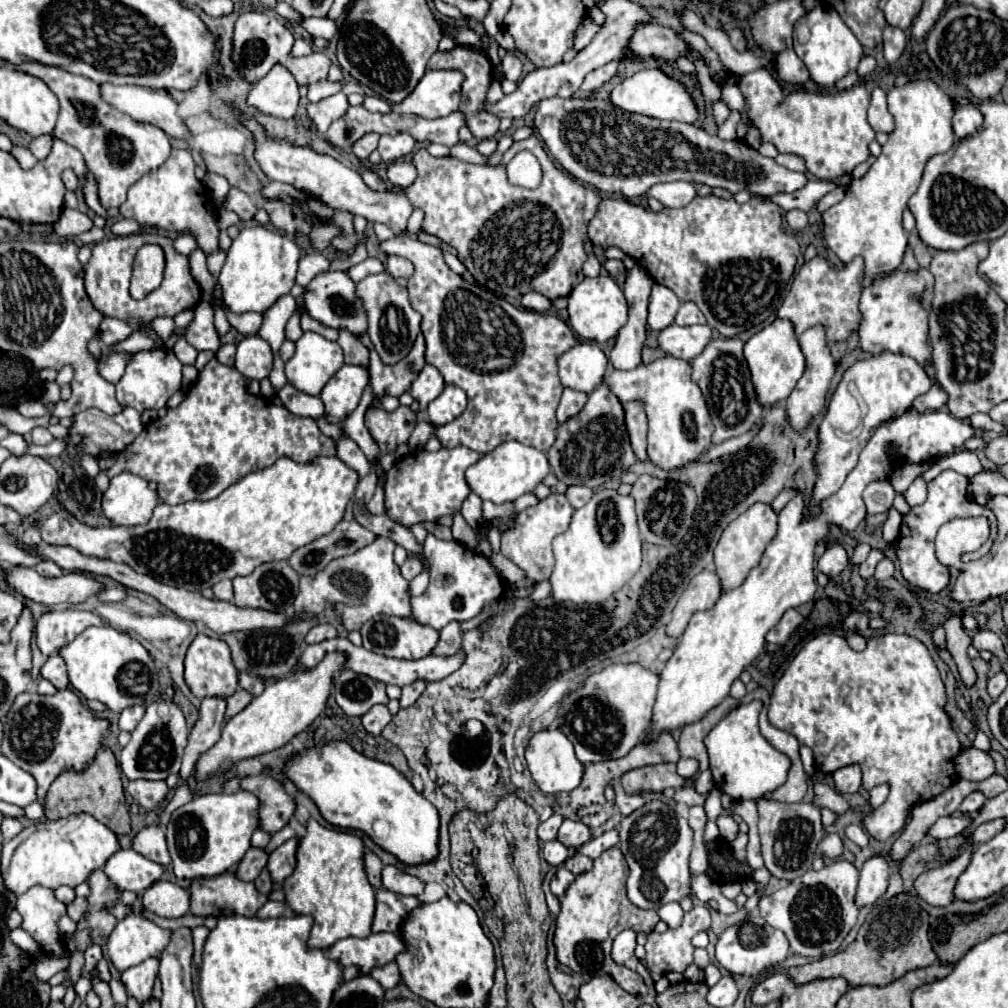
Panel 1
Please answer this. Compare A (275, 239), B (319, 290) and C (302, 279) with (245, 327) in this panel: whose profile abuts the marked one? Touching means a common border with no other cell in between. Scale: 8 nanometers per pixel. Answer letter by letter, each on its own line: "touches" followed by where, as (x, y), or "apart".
A: touches (240, 312)
B: apart
C: apart

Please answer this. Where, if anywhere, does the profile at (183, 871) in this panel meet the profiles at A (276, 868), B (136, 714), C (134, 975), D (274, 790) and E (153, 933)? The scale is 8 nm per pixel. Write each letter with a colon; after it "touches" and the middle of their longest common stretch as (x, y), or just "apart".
A: apart
B: apart
C: apart
D: touches (258, 804)
E: apart

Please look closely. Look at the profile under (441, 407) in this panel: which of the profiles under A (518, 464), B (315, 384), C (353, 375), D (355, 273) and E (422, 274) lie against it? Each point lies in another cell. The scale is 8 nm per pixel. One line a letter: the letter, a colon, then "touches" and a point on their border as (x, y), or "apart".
A: apart
B: apart
C: apart
D: apart
E: touches (464, 408)

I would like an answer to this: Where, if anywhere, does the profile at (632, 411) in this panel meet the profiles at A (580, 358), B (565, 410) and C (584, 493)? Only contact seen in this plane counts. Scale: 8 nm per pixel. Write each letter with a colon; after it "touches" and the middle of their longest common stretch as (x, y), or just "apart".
A: apart
B: apart
C: apart

